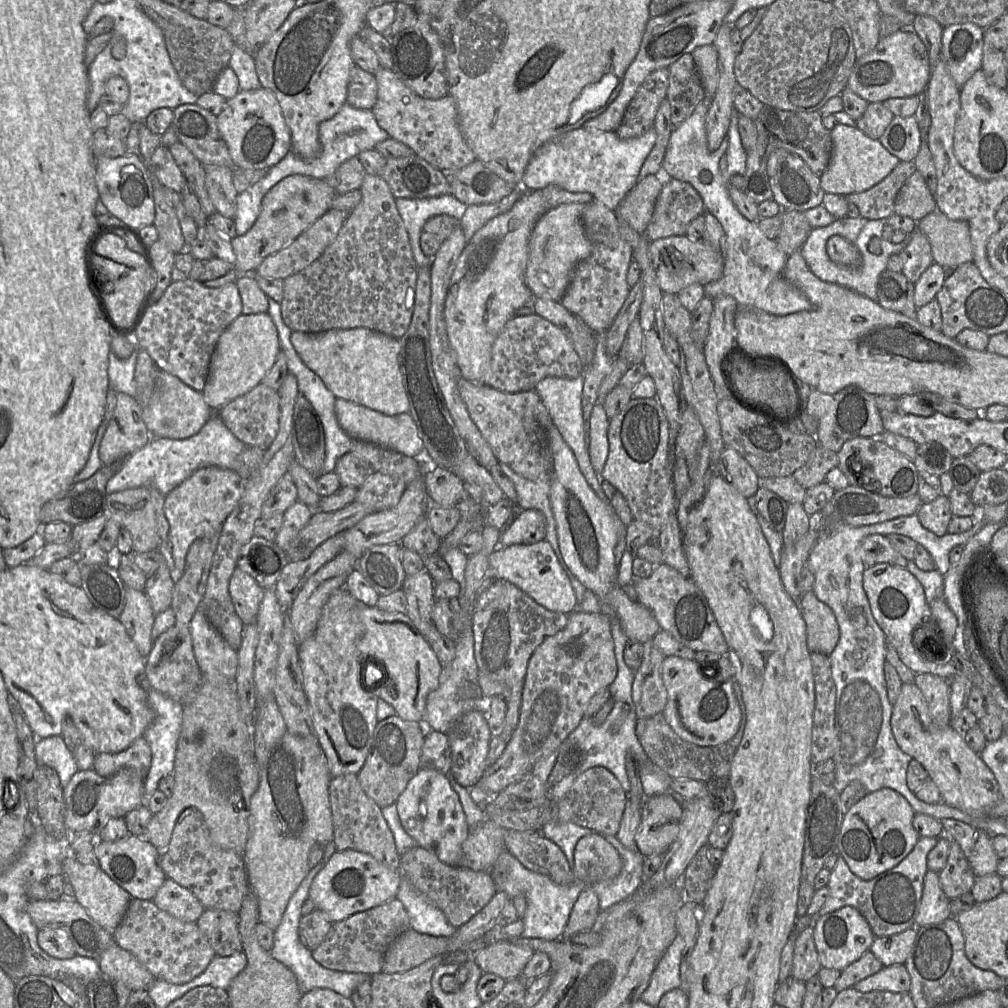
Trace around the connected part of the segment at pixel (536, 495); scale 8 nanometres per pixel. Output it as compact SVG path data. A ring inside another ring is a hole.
M500 464L500 467L502 469L502 472L514 483L517 492L517 508L536 509L543 514L546 521L545 539L551 544L562 569L568 576L571 585L575 591L577 603L580 602L583 594L586 591L591 591L587 590L569 570L560 552L559 541L557 538L556 519L552 509L550 498L550 472L547 475L540 476L536 480L528 480L515 473L506 464Z

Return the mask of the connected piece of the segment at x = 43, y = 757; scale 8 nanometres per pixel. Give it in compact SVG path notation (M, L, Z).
M61 736L37 739L35 744L37 766L45 765L54 769L65 788L79 767Z

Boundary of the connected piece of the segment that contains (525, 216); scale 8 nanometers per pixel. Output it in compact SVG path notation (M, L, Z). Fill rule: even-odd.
M556 185L525 191L509 211L488 221L466 243L451 276L444 308L448 338L462 378L486 384L496 338L518 309L534 301L534 294L526 285L526 267L529 241L537 221L560 205L593 200L590 193L569 192Z

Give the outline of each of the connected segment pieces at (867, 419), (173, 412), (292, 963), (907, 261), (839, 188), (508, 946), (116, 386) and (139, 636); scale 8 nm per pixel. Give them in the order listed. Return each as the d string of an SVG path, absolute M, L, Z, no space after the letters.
M848 386L835 394L813 389L805 404L805 411L818 423L815 436L818 445L837 453L848 440L855 437L872 437L885 431L880 410L875 403L875 395L856 386Z
M160 370L149 403L142 407L143 420L152 437L186 439L197 434L214 415L202 392L192 389L176 376Z
M321 860L314 868L310 870L304 880L301 882L295 893L292 895L283 914L278 928L274 931L274 943L270 950L271 956L288 967L296 976L300 991L304 994L312 989L329 989L346 998L351 998L354 989L362 982L371 980L373 976L362 973L349 973L333 971L322 967L312 957L312 951L305 948L299 939L299 922L302 917L302 905L309 898L309 891L318 873L327 863Z
M915 228L908 235L911 235L911 240L899 255L903 262L902 273L916 283L922 273L934 263L934 259L930 242L924 233Z
M839 124L831 130L832 153L826 170L820 176L825 193L848 195L863 192L882 181L899 164L900 159L891 154L879 139L872 139L856 126Z
M500 940L479 950L474 954L474 959L483 973L492 973L508 981L521 978L534 953L529 947Z
M138 347L127 359L120 359L112 349L110 349L108 367L110 389L115 390L117 393L123 392L134 398L136 397L134 373L137 356Z
M126 588L125 607L118 619L144 657L152 648L151 632L155 615L145 590Z

